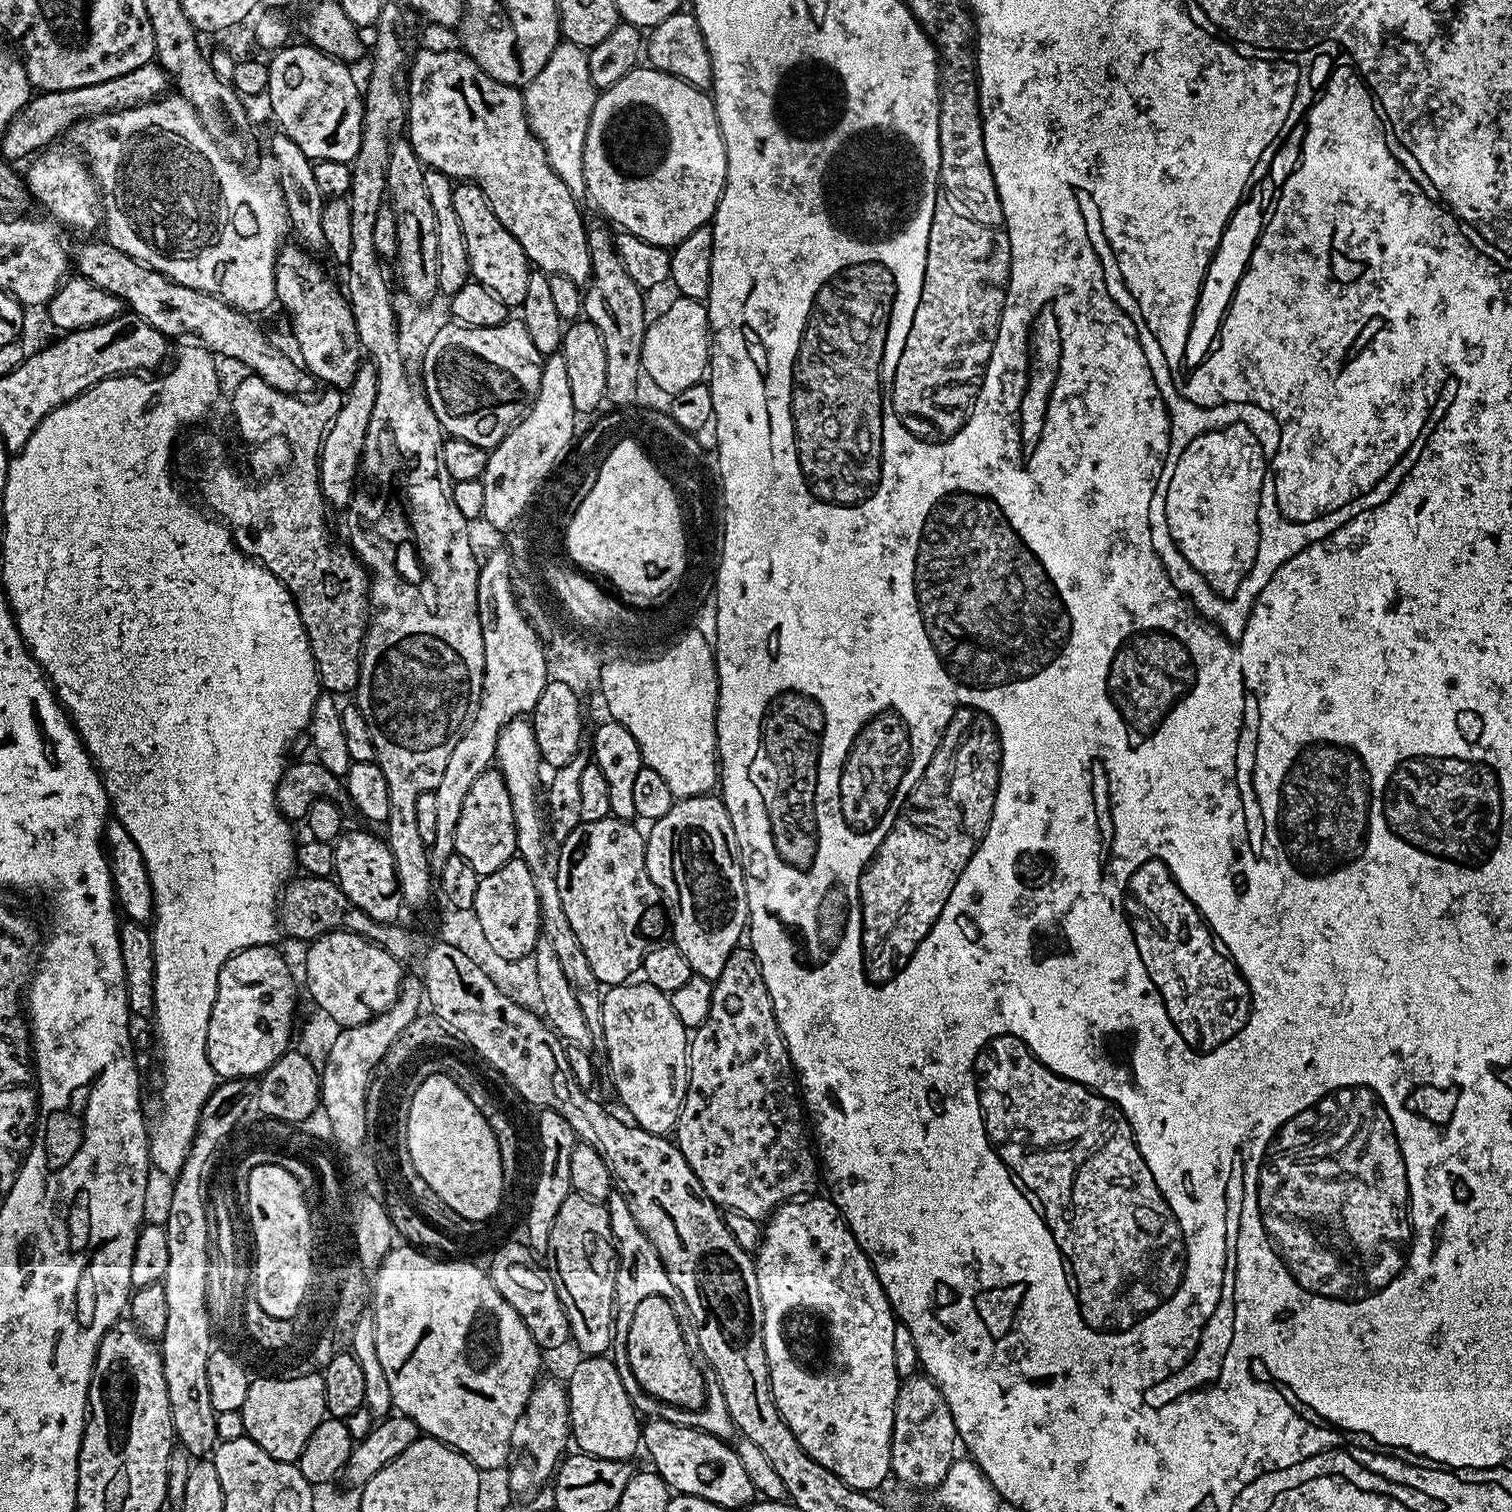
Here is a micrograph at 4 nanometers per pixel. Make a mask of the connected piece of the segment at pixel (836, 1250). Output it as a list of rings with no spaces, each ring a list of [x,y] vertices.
[[[797,1198],[780,1205],[775,1212],[767,1217],[762,1228],[760,1247],[755,1253],[756,1273],[758,1274],[758,1294],[762,1298],[762,1326],[764,1327],[764,1345],[766,1346],[766,1362],[772,1383],[772,1397],[794,1438],[804,1447],[804,1452],[814,1458],[826,1470],[830,1470],[842,1482],[846,1482],[859,1492],[871,1493],[884,1479],[889,1479],[892,1471],[890,1446],[894,1430],[894,1406],[896,1395],[901,1386],[901,1379],[894,1370],[894,1330],[897,1319],[888,1301],[888,1295],[876,1277],[876,1271],[868,1261],[868,1256],[858,1246],[854,1234],[848,1229],[843,1214],[837,1210],[831,1199],[808,1200],[812,1198]]]

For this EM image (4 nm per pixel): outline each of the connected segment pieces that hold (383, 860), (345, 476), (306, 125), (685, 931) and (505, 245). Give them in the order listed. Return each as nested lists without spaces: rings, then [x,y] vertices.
[[[345,831],[335,841],[334,876],[340,888],[348,896],[349,905],[361,908],[370,918],[390,924],[401,919],[402,897],[396,867],[387,843],[368,832]]]
[[[368,358],[361,363],[351,386],[347,388],[342,410],[338,410],[338,414],[328,426],[328,431],[324,433],[324,442],[320,450],[321,490],[333,509],[336,507],[338,510],[344,510],[351,500],[356,484],[356,471],[361,471],[362,468],[360,455],[364,452],[364,443],[370,440],[368,427],[377,395],[378,370],[375,362]]]
[[[289,43],[275,53],[273,60],[267,61],[268,90],[266,101],[276,115],[279,131],[286,133],[294,142],[298,142],[298,150],[306,154],[308,159],[333,160],[334,162],[351,165],[352,159],[358,154],[362,142],[362,122],[364,121],[364,102],[361,85],[356,85],[347,63],[328,56],[311,43]]]
[[[719,795],[686,796],[649,828],[644,841],[646,870],[672,915],[671,939],[686,954],[695,975],[715,982],[748,927],[744,867],[734,851],[730,814]]]
[[[460,182],[452,189],[454,198],[454,210],[458,213],[458,222],[462,226],[462,234],[466,238],[466,250],[468,251],[468,266],[475,283],[486,286],[502,302],[509,306],[523,305],[526,298],[526,282],[530,275],[530,261],[522,246],[498,222],[486,194],[471,182]]]

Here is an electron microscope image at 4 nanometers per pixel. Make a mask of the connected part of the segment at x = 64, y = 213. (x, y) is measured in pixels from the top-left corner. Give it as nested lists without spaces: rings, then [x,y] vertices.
[[[56,147],[41,151],[31,161],[33,164],[28,168],[28,176],[26,172],[29,193],[35,203],[37,200],[54,219],[72,228],[92,228],[96,223],[99,225],[102,220],[102,197],[87,163],[79,155],[76,157],[70,149]]]

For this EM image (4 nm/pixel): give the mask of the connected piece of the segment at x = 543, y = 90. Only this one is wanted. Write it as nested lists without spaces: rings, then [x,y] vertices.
[[[562,42],[550,54],[546,66],[523,89],[524,109],[528,114],[528,125],[537,138],[544,143],[550,166],[566,182],[572,195],[585,195],[584,147],[590,116],[596,105],[598,89],[590,78],[588,52],[576,44]]]

